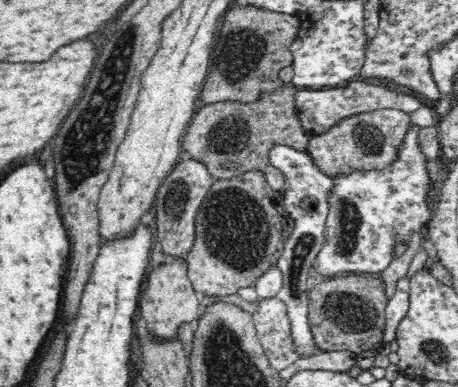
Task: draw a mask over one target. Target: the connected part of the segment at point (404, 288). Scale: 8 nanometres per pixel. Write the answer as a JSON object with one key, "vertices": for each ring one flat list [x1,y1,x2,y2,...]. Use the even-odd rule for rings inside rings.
{"vertices":[[405,275,395,283,395,293,388,300,386,310,384,311,386,313,386,326,382,330,382,344,390,343,395,339,397,327,406,312,408,312,409,280,410,278]]}

